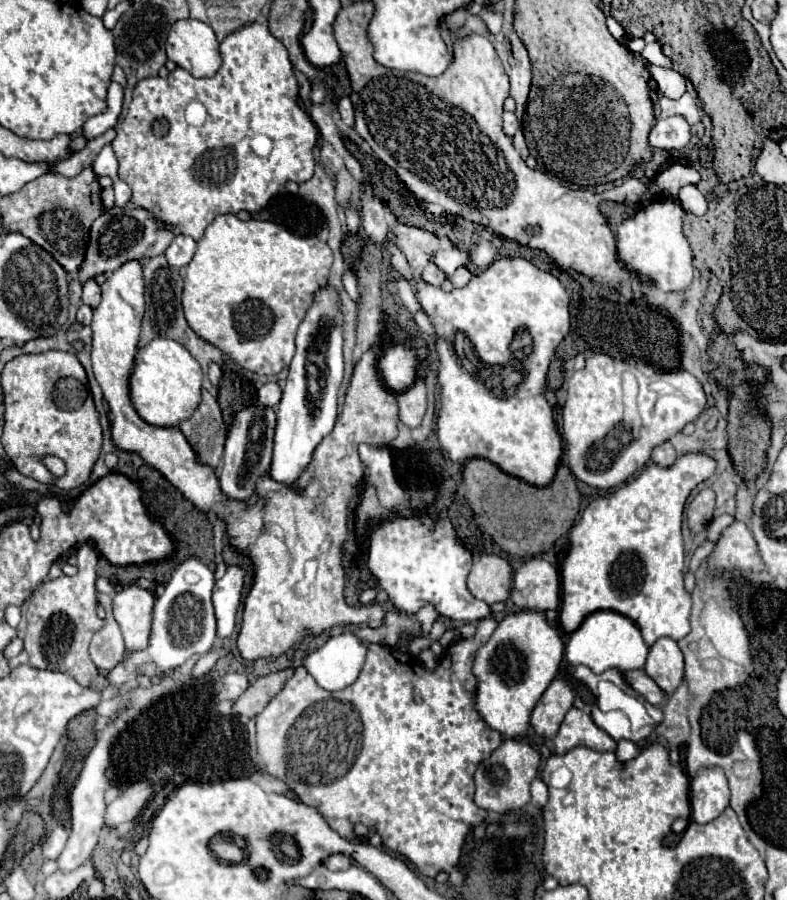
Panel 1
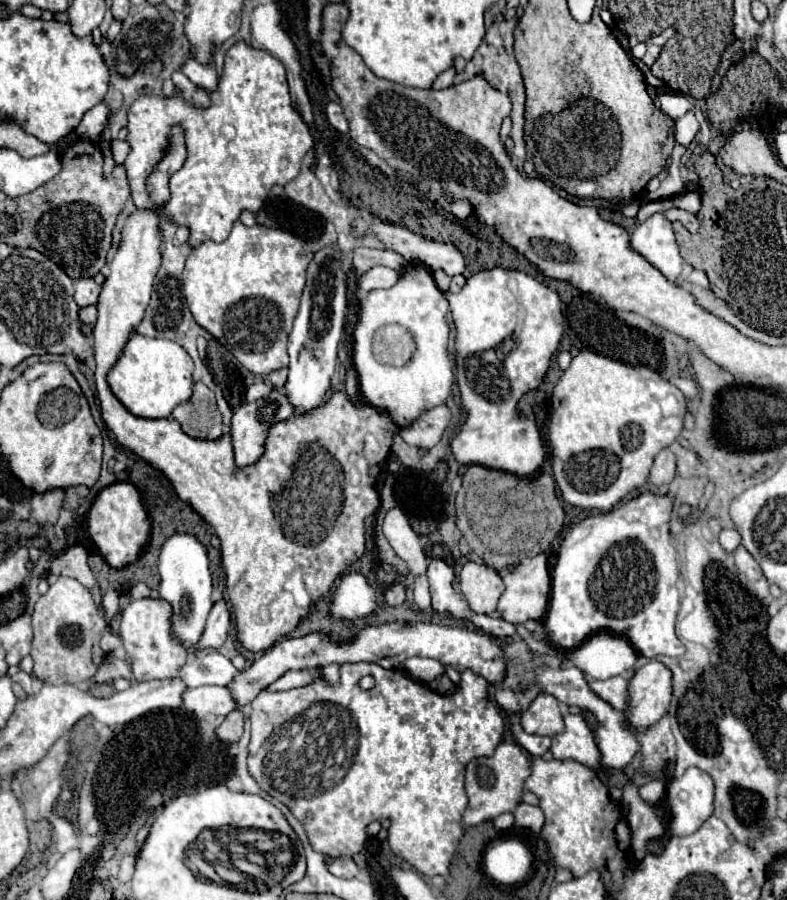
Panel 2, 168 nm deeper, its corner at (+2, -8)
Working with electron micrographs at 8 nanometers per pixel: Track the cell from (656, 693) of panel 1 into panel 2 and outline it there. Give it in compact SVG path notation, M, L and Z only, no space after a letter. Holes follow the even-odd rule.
M615 676L615 678L609 678L609 680L591 680L589 686L601 700L611 704L615 710L625 710L627 708L627 700L629 700L627 678Z

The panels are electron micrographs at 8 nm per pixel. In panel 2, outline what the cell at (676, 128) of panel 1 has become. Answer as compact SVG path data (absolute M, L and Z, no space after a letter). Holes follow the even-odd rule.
M689 110L683 118L679 118L679 120L675 122L675 126L673 126L675 140L677 140L679 144L685 144L685 146L691 144L691 140L693 140L695 134L697 134L697 130L699 130L699 122L697 122L697 118L695 118L695 114L693 114L691 110Z

